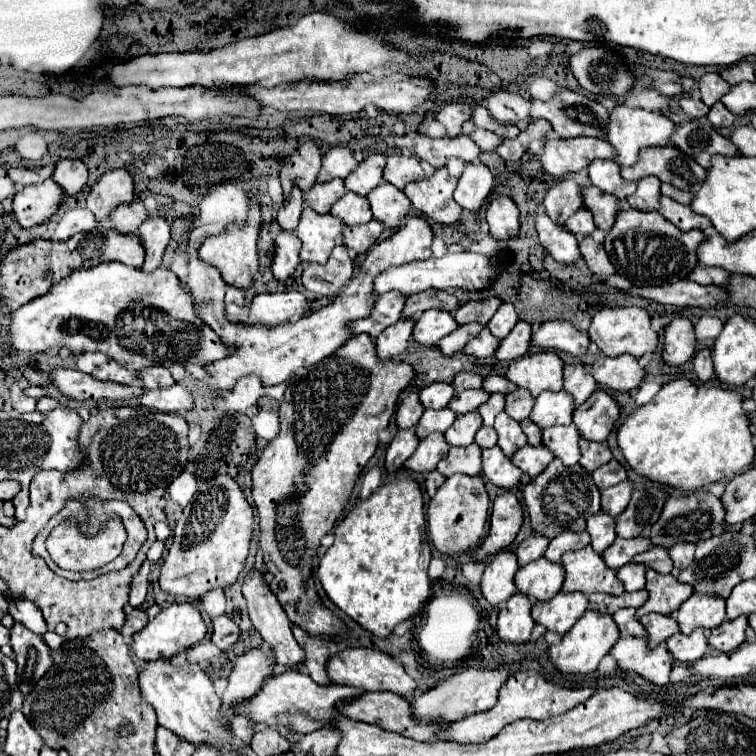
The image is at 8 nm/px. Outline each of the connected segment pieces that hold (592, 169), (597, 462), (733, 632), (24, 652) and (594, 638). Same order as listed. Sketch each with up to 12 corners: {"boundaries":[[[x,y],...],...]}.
{"boundaries":[[[595,159],[587,171],[601,191],[619,199],[637,189],[613,159]],[[581,439],[581,461],[595,471],[613,459],[607,443]],[[747,617],[723,621],[709,635],[717,651],[733,651],[745,641]],[[11,627],[19,691],[27,695],[53,667],[43,635]],[[587,609],[549,659],[591,673],[621,633],[613,615]]]}

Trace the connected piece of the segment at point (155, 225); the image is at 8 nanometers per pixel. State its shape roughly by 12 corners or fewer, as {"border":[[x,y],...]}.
{"border":[[151,217],[139,227],[147,257],[141,269],[161,265],[171,239],[167,219]]}

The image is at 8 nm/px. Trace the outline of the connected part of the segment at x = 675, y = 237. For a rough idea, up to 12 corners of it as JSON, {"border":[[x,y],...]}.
{"border":[[621,211],[605,237],[637,287],[687,279],[703,231],[657,211]]}

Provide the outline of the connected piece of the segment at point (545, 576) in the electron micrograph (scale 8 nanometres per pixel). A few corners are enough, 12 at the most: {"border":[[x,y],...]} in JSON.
{"border":[[541,557],[517,571],[521,593],[545,601],[561,591],[563,565]]}

